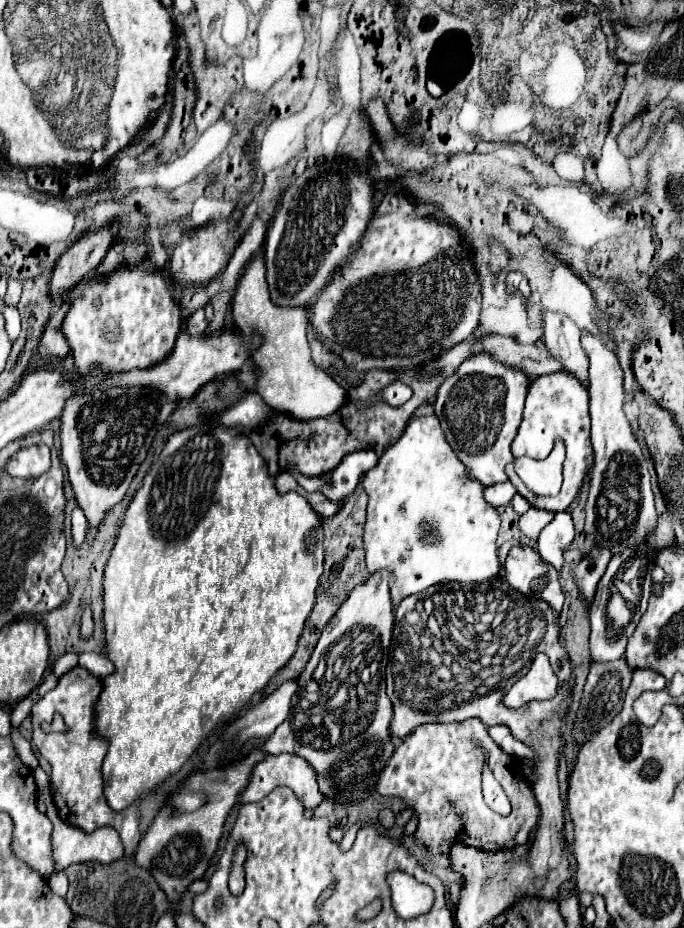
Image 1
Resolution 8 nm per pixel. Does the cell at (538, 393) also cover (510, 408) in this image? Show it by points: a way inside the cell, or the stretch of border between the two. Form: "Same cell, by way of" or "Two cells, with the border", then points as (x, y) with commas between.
Two cells, with the border (515, 458), (511, 452), (511, 444), (512, 441), (514, 441), (514, 439), (516, 438), (518, 429), (520, 428), (522, 422), (525, 398), (532, 379)

